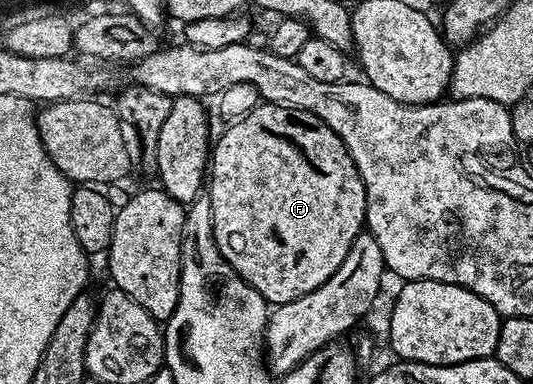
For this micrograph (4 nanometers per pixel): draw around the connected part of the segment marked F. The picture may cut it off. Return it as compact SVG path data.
M259 104L247 116L237 118L234 126L229 126L221 134L221 139L214 141L211 146L211 169L207 174L207 197L211 200L211 208L213 209L213 239L215 244L221 250L221 255L227 260L227 264L231 264L231 268L235 268L235 272L245 282L251 284L251 288L255 288L255 292L259 292L259 296L263 296L266 302L273 306L282 306L291 300L295 300L299 296L307 296L307 292L315 292L315 288L319 288L319 284L323 284L335 272L335 268L339 268L339 264L343 264L343 260L347 256L347 252L351 252L351 244L356 240L357 235L362 233L365 226L365 185L359 176L359 172L355 168L355 164L351 160L351 156L347 152L347 148L343 144L343 140L339 140L339 136L335 136L335 132L331 132L331 128L327 128L327 124L323 120L319 120L319 116L315 116L306 110L299 108L287 108L286 106L275 106L272 104Z

